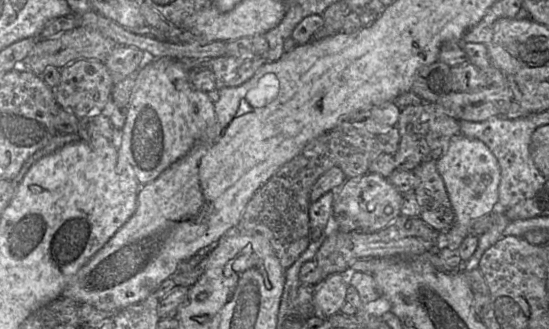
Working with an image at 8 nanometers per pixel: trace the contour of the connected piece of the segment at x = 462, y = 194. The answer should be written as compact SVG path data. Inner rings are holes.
M459 134L450 141L446 151L437 160L437 170L444 181L454 210L453 224L447 231L440 232L443 234L440 234L437 250L447 247L458 249L469 234L472 222L499 207L501 168L497 158L485 143Z

